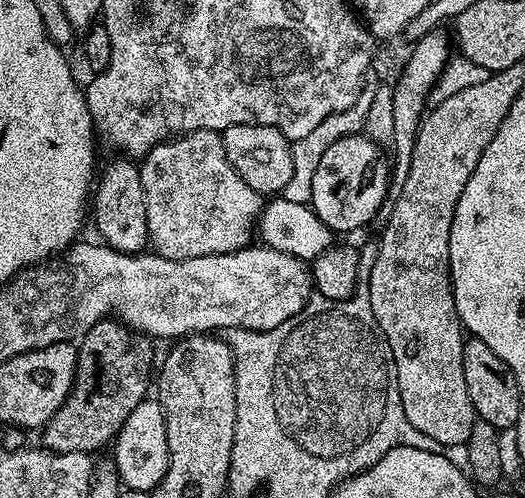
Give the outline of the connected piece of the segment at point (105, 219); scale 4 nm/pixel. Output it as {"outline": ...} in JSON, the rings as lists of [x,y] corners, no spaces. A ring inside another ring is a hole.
{"outline":[[[118,157],[122,158],[112,159],[103,170],[101,167],[100,179],[92,196],[92,218],[94,214],[94,226],[99,234],[97,237],[105,245],[121,254],[141,254],[147,249],[150,233],[148,212],[144,208],[144,184],[140,180],[140,166],[129,157]]]}

